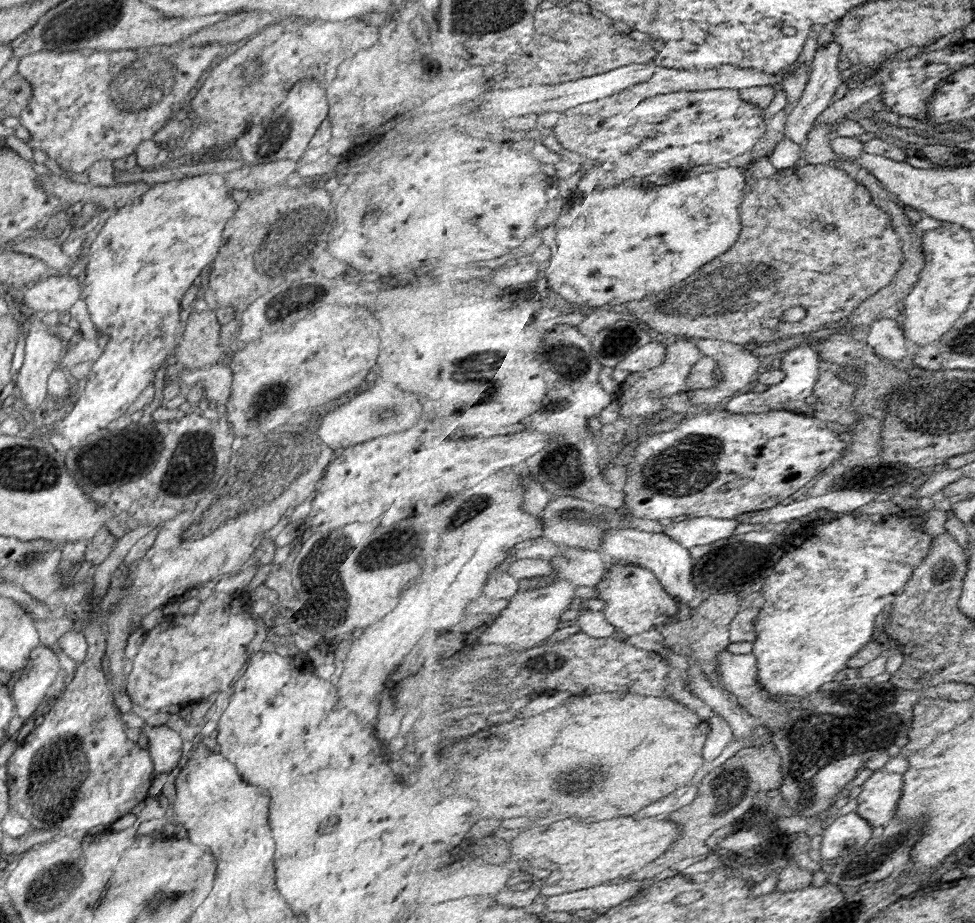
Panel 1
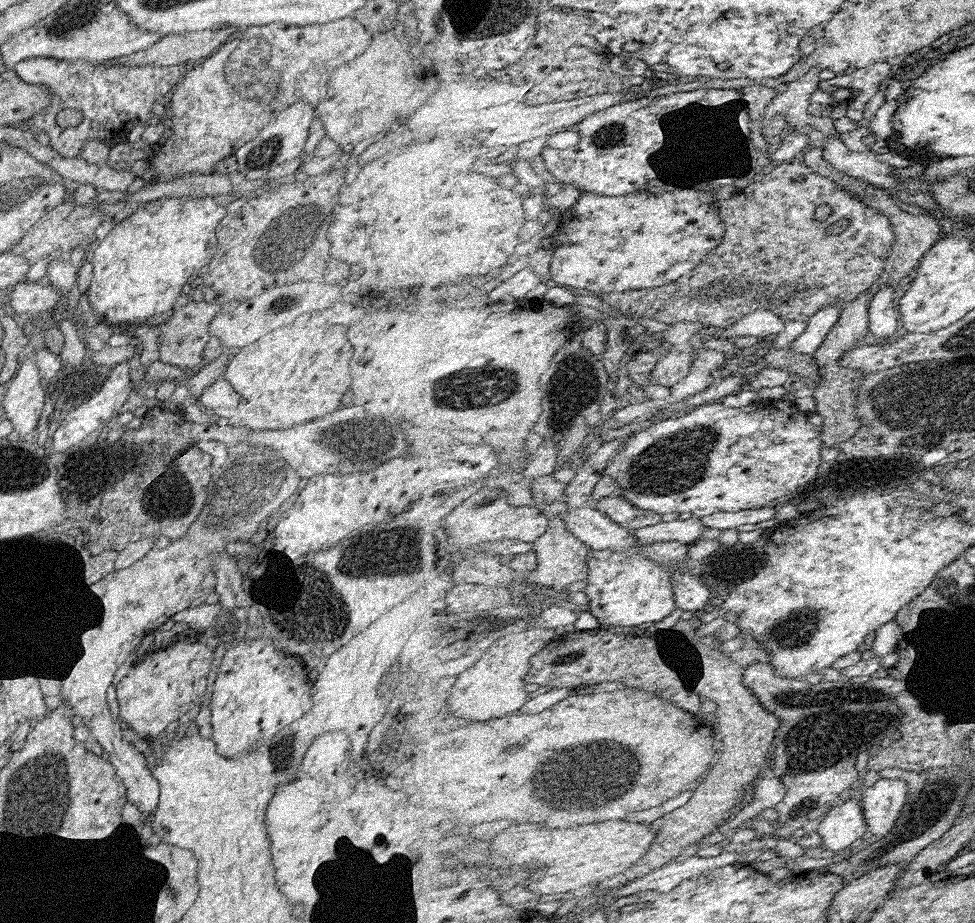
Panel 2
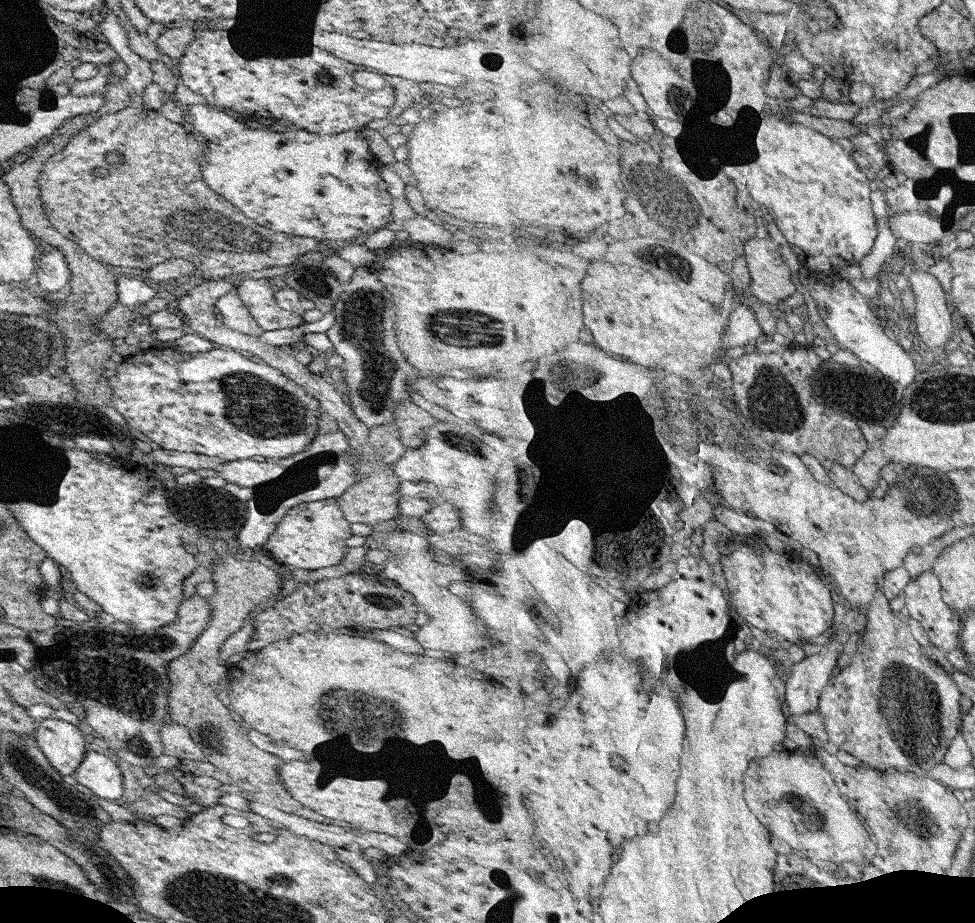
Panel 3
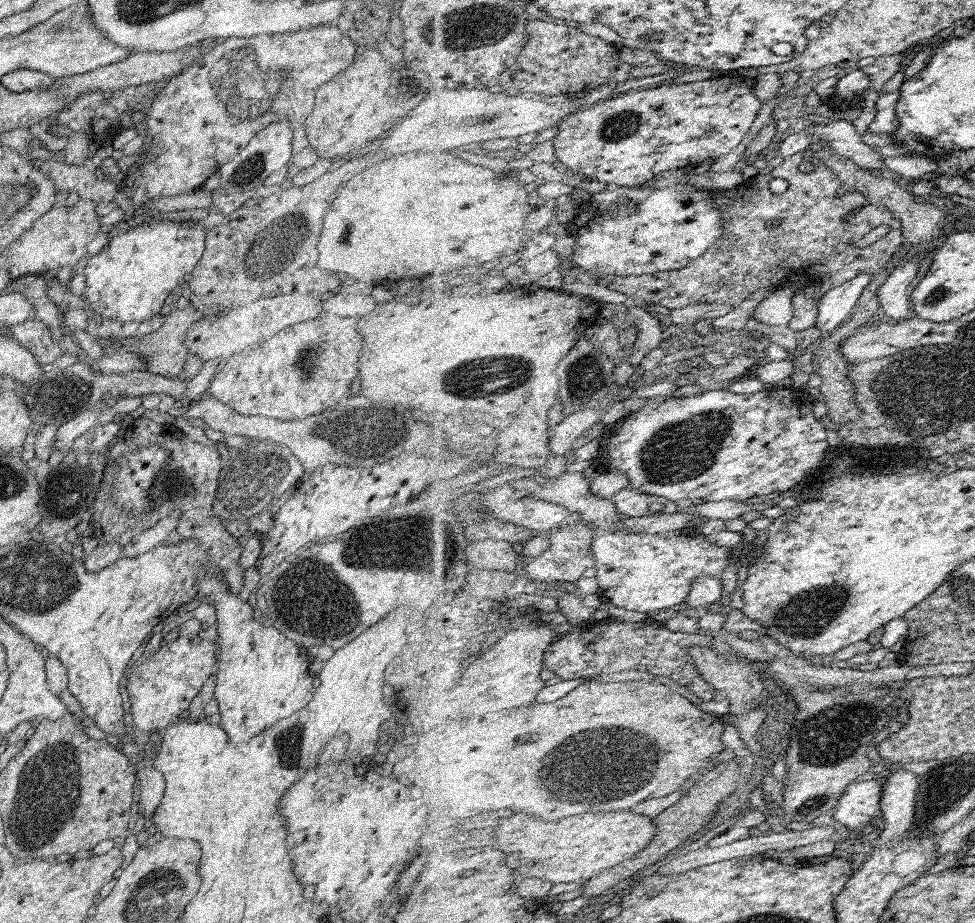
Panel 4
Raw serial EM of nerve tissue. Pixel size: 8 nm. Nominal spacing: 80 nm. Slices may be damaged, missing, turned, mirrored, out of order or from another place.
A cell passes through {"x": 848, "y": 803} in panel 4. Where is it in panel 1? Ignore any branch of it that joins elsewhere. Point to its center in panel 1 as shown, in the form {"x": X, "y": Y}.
{"x": 848, "y": 834}

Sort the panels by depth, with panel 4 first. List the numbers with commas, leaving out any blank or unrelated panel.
4, 2, 3, 1

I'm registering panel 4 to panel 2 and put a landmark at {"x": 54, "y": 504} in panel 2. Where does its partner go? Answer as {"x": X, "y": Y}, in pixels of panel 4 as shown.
{"x": 43, "y": 515}

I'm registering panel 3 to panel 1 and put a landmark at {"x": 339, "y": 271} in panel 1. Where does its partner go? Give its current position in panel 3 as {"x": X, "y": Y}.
{"x": 614, "y": 231}

